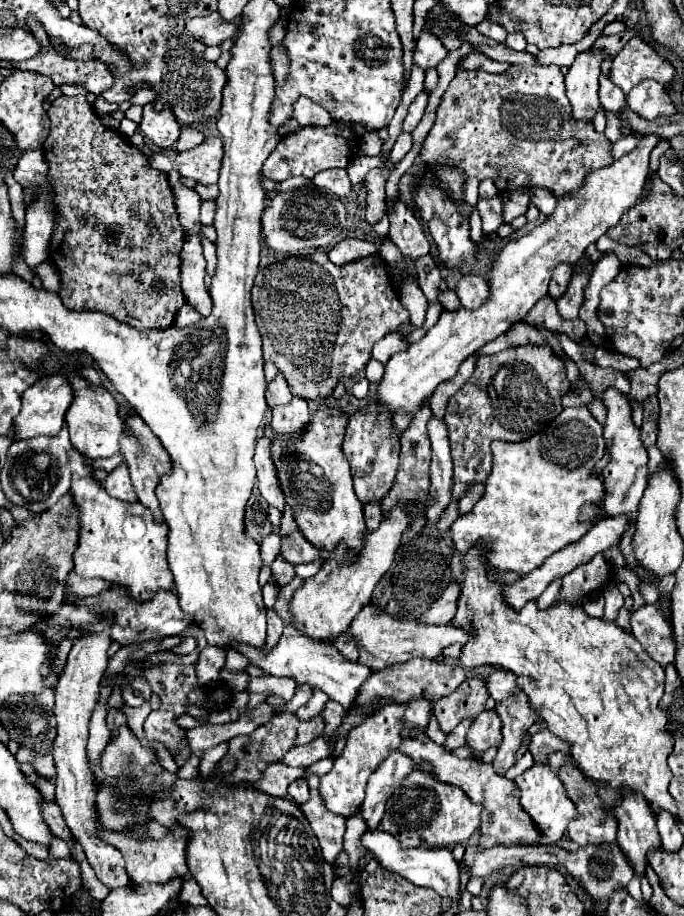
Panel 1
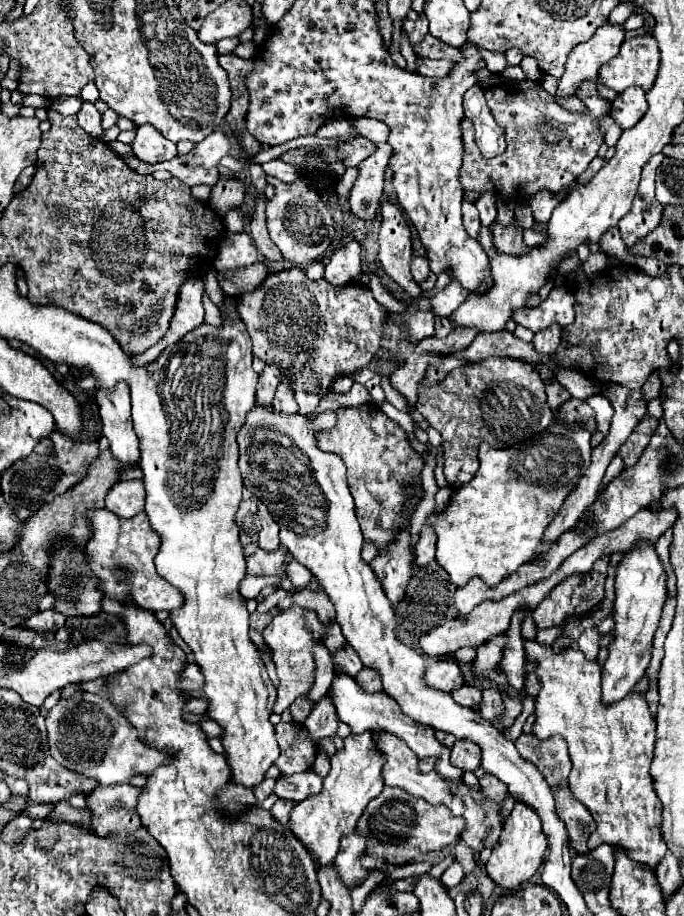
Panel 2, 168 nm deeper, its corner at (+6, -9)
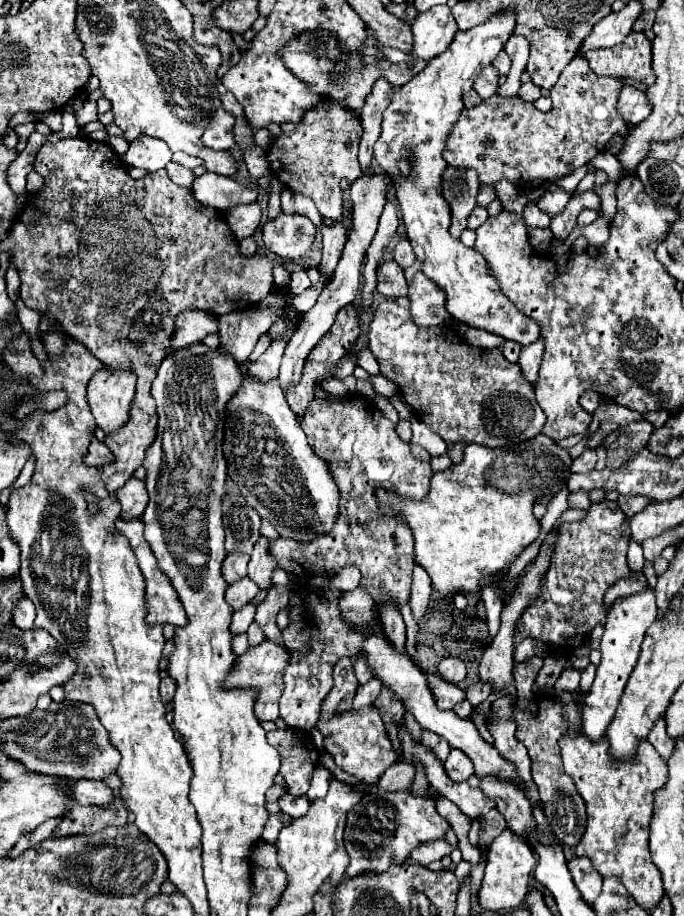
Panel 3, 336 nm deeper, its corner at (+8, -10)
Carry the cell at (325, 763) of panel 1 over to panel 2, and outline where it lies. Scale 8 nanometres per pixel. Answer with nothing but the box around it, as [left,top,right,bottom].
[274,770,322,804]

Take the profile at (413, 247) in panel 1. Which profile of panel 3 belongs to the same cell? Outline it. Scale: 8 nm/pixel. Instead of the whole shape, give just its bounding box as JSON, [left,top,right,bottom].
[378,261,408,297]

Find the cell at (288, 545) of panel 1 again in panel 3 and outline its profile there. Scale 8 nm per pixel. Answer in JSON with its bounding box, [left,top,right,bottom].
[222,553,248,583]

